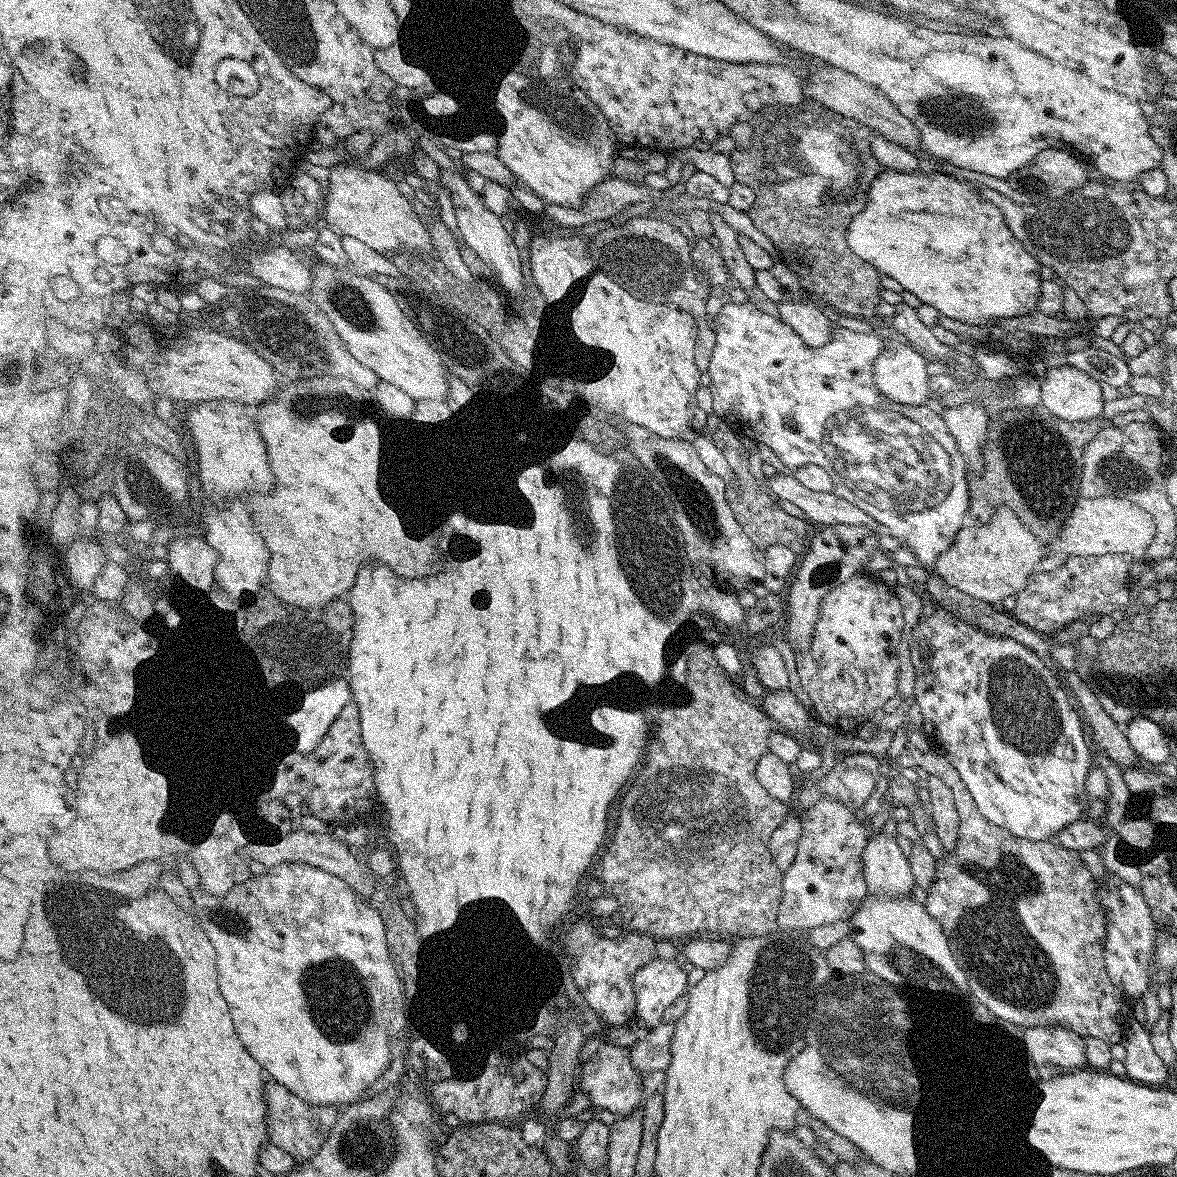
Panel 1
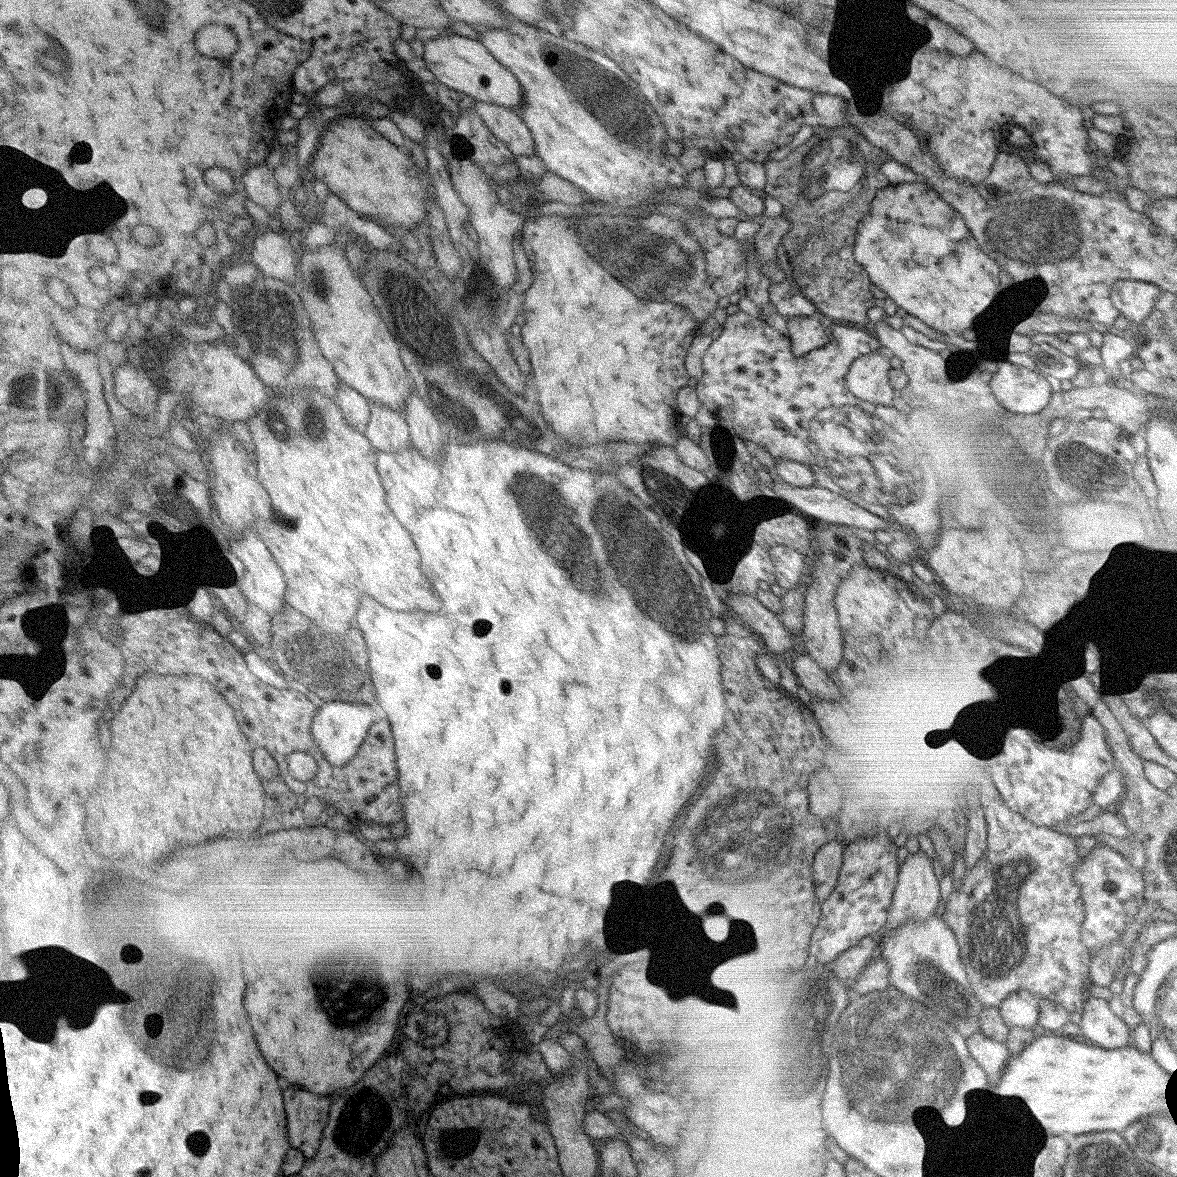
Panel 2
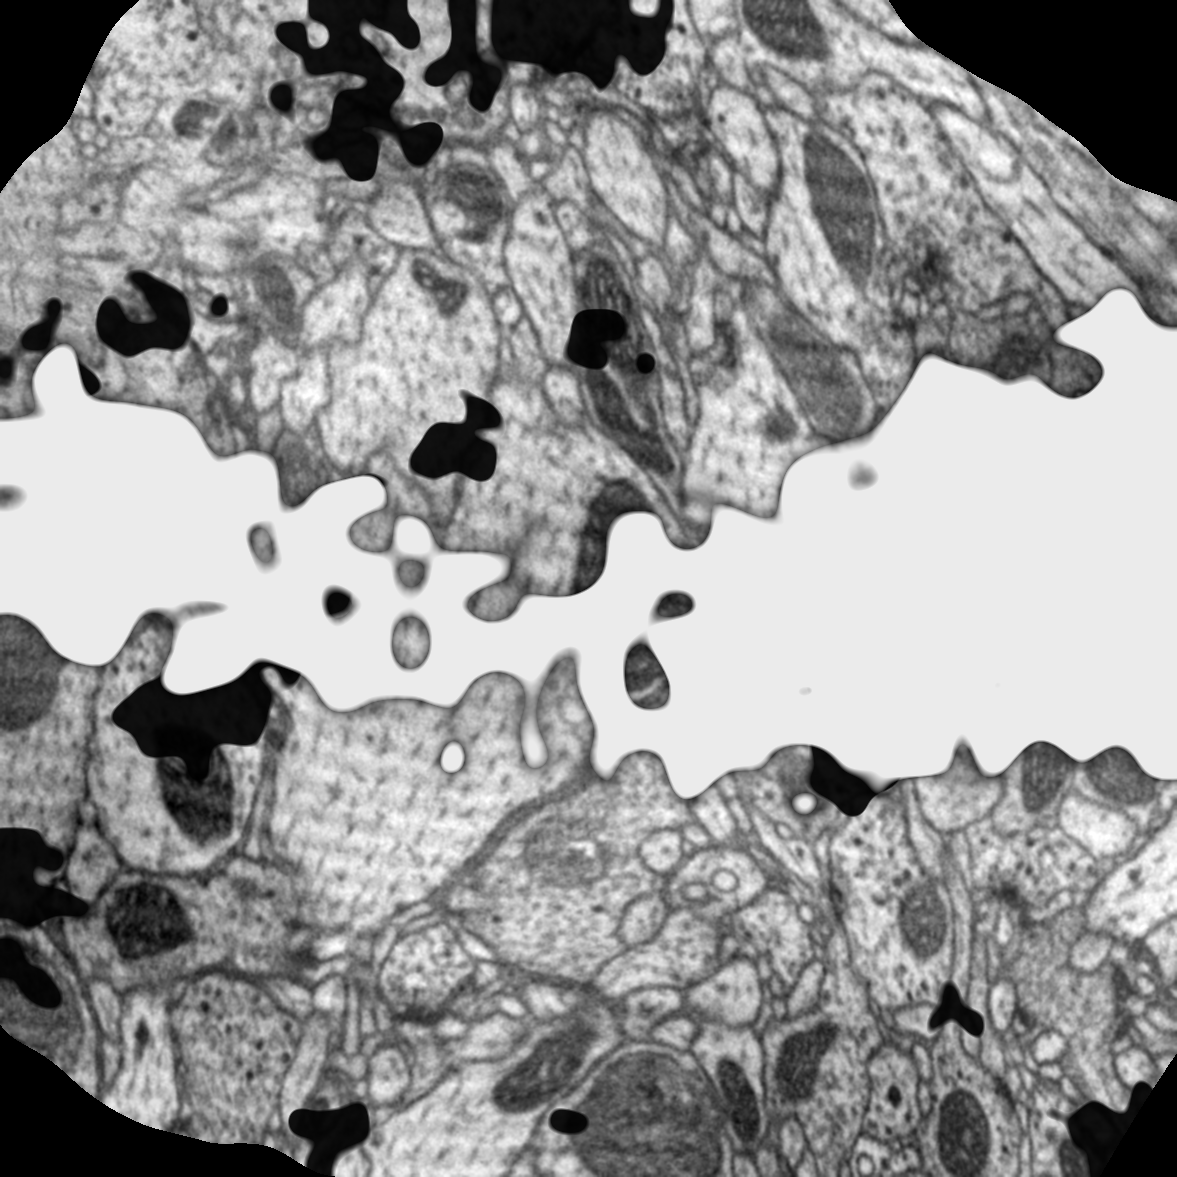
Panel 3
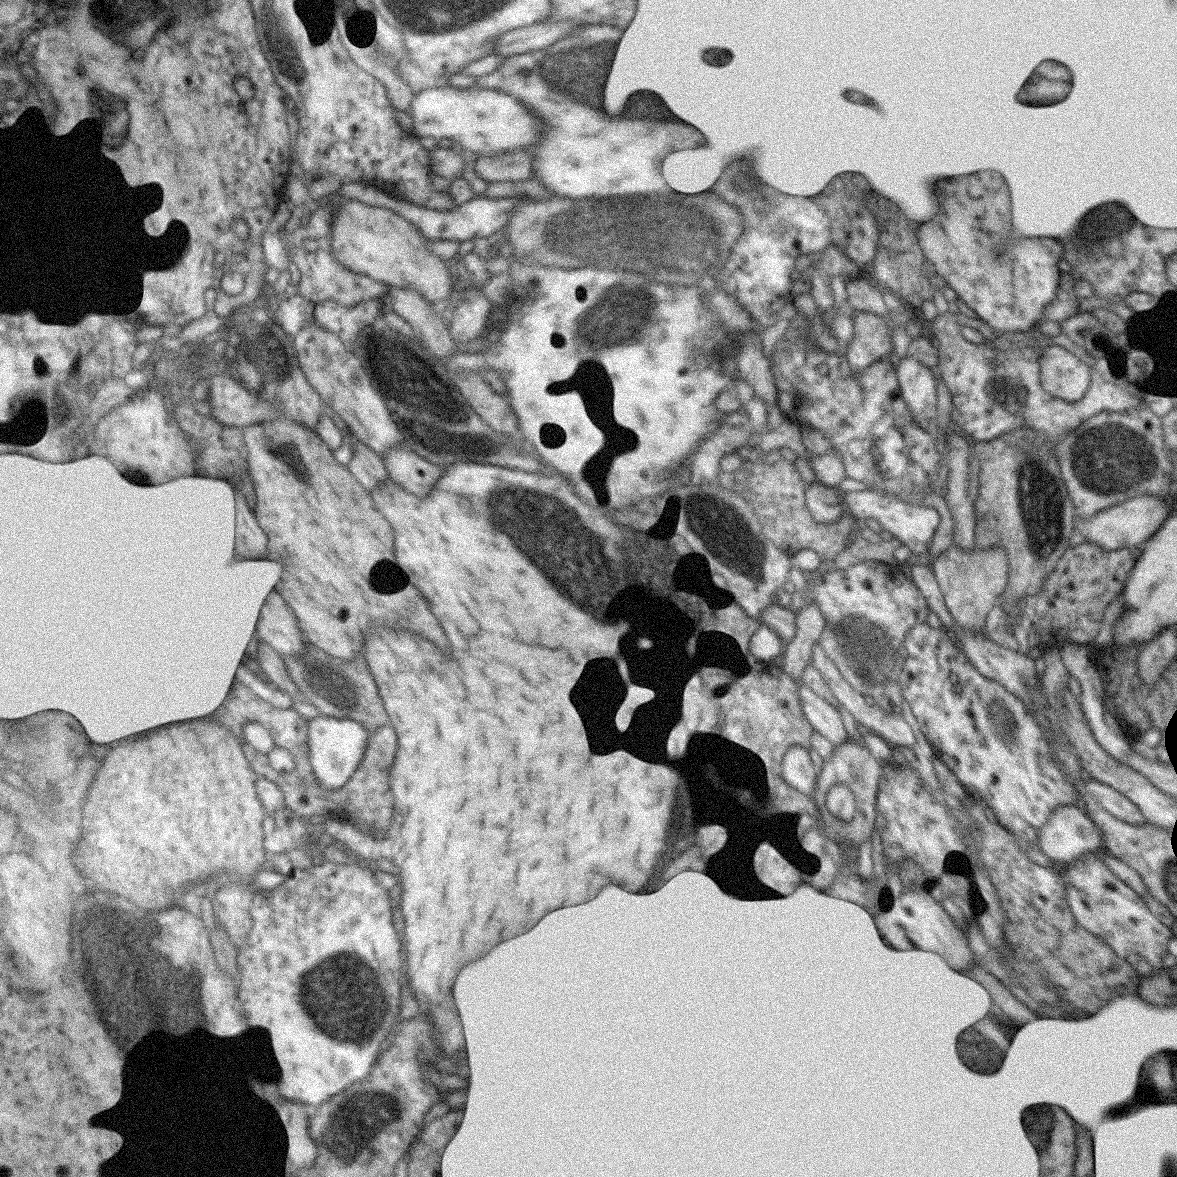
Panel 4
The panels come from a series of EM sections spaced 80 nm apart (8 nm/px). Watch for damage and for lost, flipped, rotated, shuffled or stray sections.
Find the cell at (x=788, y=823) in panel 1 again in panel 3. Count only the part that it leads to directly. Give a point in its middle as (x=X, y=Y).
(x=645, y=914)

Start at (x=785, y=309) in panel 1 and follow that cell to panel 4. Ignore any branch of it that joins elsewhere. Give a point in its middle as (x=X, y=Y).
(x=871, y=340)

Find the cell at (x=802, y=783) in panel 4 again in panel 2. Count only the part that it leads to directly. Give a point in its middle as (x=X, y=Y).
(x=825, y=799)

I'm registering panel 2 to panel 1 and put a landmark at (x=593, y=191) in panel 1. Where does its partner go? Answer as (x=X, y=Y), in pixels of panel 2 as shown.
(x=620, y=179)

